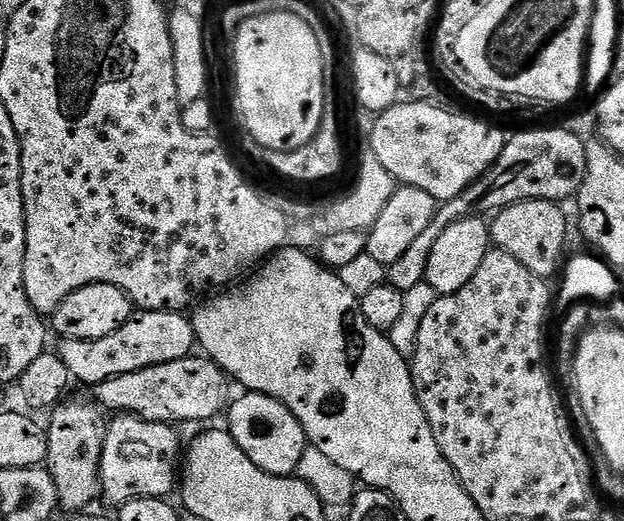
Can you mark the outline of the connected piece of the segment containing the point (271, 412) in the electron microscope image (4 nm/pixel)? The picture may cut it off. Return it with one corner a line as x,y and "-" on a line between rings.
245,391
240,395
244,396
238,397
239,395
237,395
227,409
226,431
234,438
234,442
238,442
238,446
242,446
242,454
246,454
246,458
250,458
250,462
254,462
254,466
258,466
258,470
266,470
266,474
274,474
275,476
293,475
298,462
302,462
302,454
310,446
298,418
294,418
294,414
290,414
290,410
283,402
270,398
261,392

